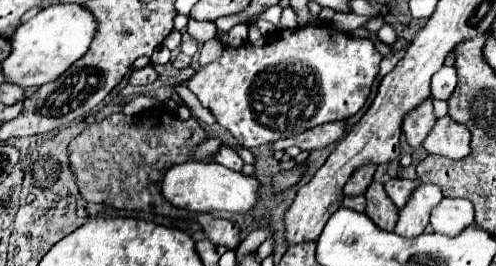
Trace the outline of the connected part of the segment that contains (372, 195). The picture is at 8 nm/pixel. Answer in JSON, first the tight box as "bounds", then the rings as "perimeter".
{"bounds":[366,182,398,232],"perimeter":[[[372,182],[368,192],[368,206],[366,206],[366,216],[384,232],[392,232],[394,224],[398,220],[398,208],[394,206],[394,202],[386,196],[384,186],[380,182]]]}

